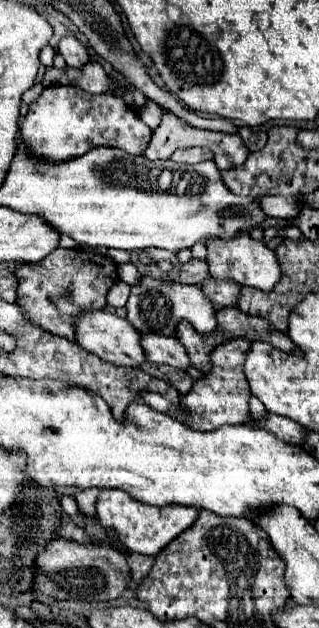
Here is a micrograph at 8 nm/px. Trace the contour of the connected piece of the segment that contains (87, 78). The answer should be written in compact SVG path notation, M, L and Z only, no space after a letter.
M90 61L88 65L84 65L82 69L72 69L66 67L66 71L58 71L56 67L50 67L42 79L42 85L76 85L86 89L88 93L110 93L112 79L110 75L104 71L104 67L98 61Z

